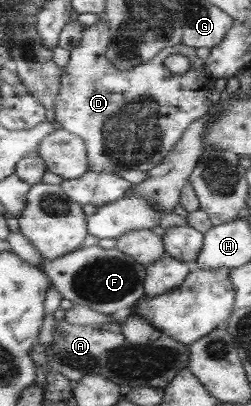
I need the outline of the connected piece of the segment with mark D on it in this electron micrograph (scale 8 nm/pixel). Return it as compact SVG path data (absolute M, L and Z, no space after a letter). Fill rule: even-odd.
M103 17L98 23L83 26L81 44L70 51L70 59L62 68L62 83L56 98L55 118L63 129L83 138L88 150L89 171L113 173L121 168L148 171L176 147L188 128L205 116L211 108L209 96L215 94L214 77L197 56L197 48L184 42L161 51L152 62L138 64L123 72L109 60L106 52L112 44L113 34L109 21ZM173 54L182 54L189 59L189 70L176 75L163 62Z

